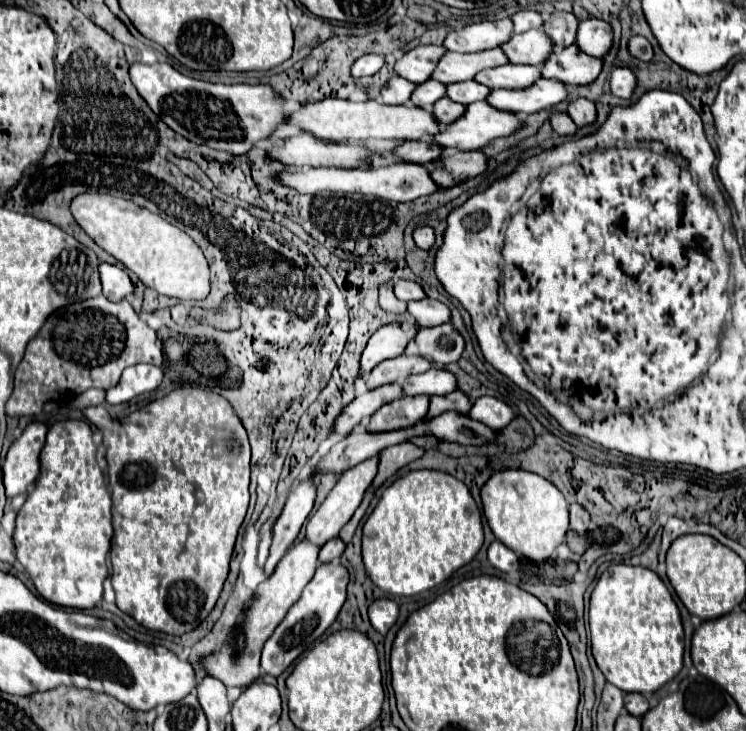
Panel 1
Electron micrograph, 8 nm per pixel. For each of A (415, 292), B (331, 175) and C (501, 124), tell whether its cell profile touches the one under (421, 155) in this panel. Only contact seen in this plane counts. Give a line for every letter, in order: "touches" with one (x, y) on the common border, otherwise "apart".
A: apart
B: touches (415, 163)
C: touches (438, 145)

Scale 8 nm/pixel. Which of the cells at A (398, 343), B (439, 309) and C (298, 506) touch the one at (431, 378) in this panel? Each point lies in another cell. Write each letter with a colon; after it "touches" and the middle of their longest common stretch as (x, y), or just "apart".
A: apart
B: apart
C: apart

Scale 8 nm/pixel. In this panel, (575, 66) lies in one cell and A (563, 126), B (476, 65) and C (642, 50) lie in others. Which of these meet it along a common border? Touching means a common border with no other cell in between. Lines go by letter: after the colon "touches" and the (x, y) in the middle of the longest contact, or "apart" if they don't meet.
A: apart
B: apart
C: apart

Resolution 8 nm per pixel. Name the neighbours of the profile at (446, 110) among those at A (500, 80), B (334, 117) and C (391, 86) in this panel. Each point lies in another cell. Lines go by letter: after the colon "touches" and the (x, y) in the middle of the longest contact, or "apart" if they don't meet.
A: apart
B: touches (435, 119)
C: apart

